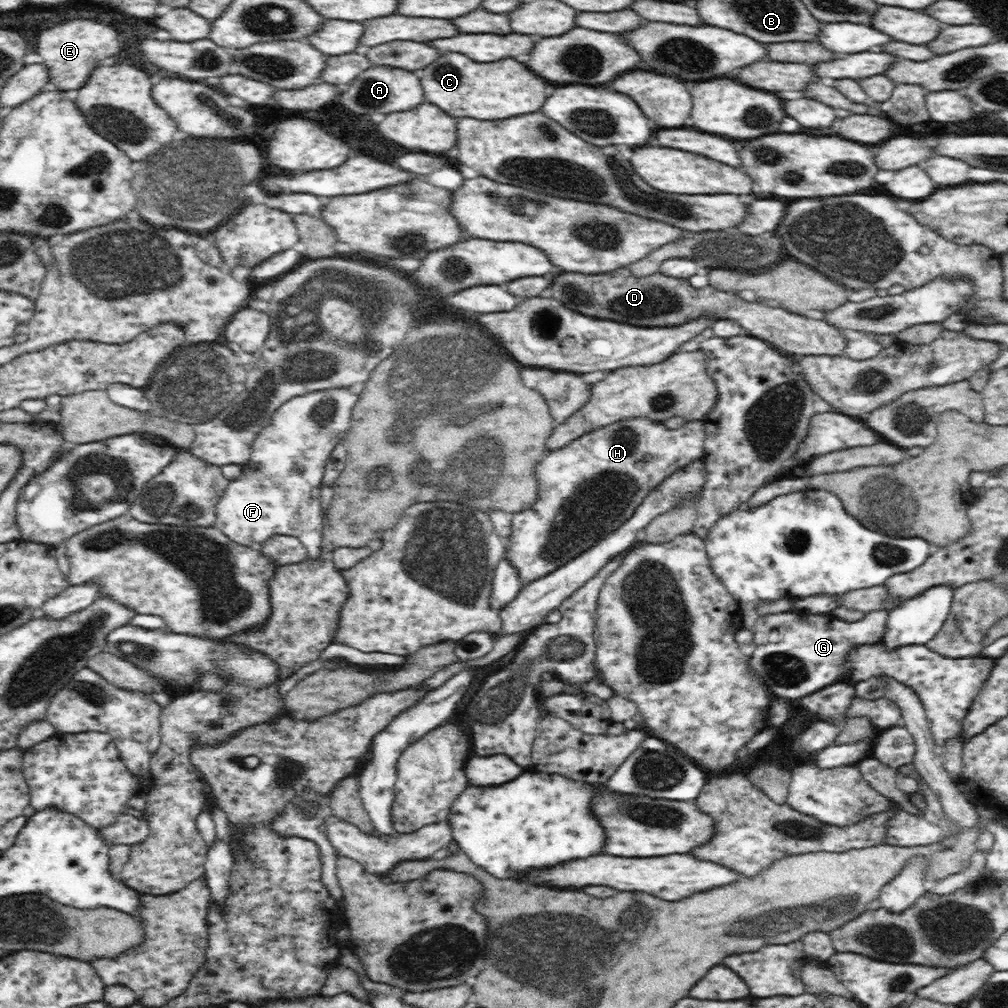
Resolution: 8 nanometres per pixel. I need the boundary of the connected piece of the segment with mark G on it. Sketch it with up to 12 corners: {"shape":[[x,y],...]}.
{"shape":[[889,610],[856,622],[759,617],[750,666],[798,701],[843,683],[854,646],[880,643]]}

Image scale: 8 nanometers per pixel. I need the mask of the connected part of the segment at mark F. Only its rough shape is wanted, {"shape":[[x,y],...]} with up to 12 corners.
{"shape":[[360,387],[280,405],[216,502],[232,543],[319,559],[320,491]]}

